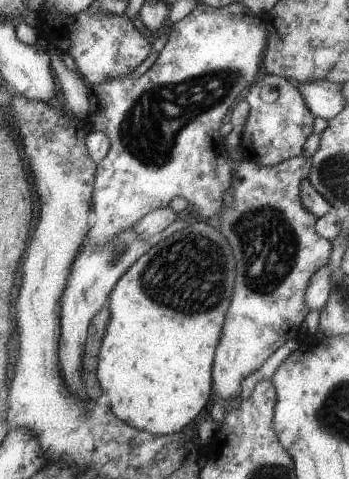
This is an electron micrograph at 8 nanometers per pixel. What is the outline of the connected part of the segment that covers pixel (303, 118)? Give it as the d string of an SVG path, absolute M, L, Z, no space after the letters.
M262 72L257 81L249 87L245 97L249 105L249 117L243 127L244 139L241 144L247 160L267 167L303 153L305 141L313 133L316 117L307 109L297 84L294 80Z

